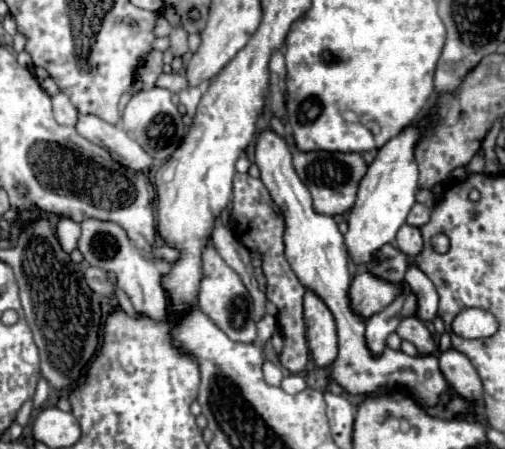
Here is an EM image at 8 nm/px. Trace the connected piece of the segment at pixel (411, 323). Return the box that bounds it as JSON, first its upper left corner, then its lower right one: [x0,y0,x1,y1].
[397,318,437,354]

